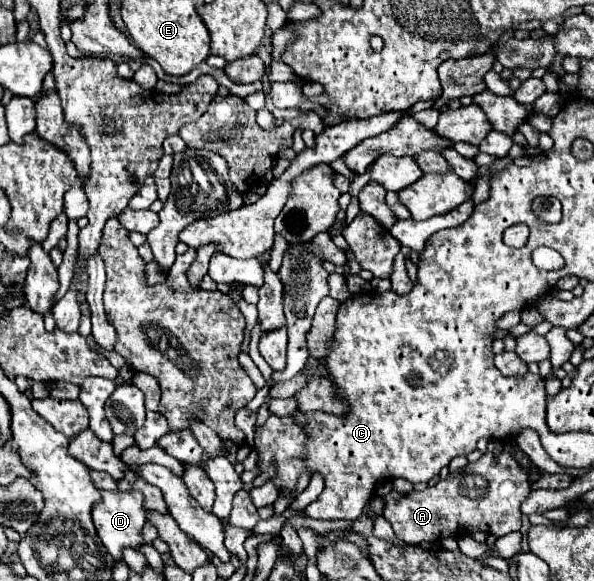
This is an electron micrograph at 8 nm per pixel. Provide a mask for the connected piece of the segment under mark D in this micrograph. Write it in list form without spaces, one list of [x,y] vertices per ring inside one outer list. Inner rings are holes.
[[[101,490],[101,504],[95,504],[91,516],[93,516],[93,524],[97,528],[97,536],[101,538],[103,546],[115,560],[121,560],[123,548],[137,548],[143,544],[141,528],[145,524],[145,508],[143,508],[143,496],[139,492],[135,492],[135,490],[129,490],[129,492]]]

